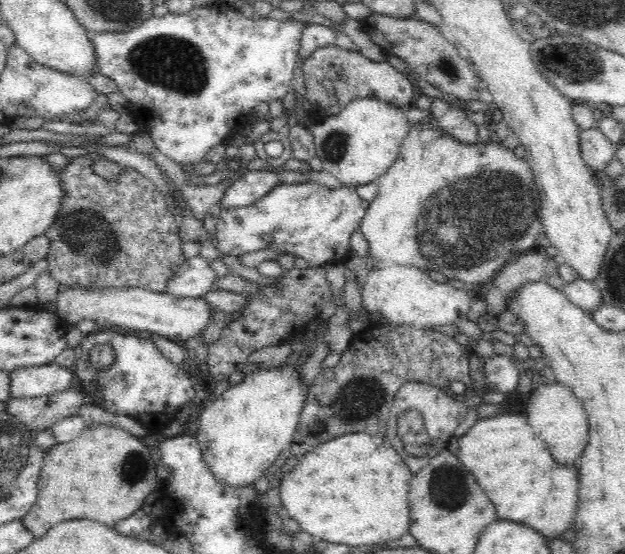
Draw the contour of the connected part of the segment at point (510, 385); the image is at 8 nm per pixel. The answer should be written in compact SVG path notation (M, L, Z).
M492 355L485 358L485 384L489 390L500 393L514 393L520 379L520 367L513 356Z

